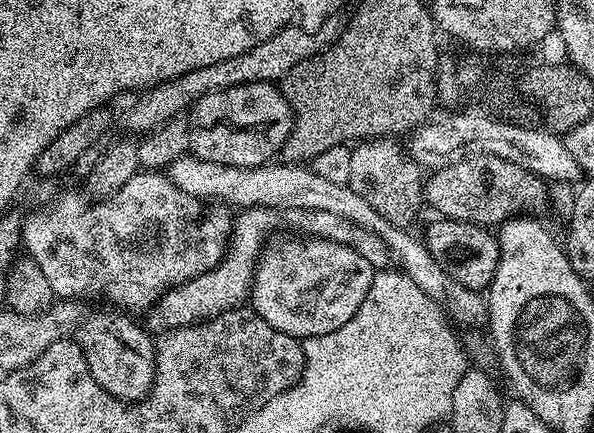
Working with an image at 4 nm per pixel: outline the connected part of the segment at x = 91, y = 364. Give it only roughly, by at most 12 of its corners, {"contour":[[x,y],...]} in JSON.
{"contour":[[87,314],[76,342],[117,399],[154,384],[156,343],[129,314]]}

